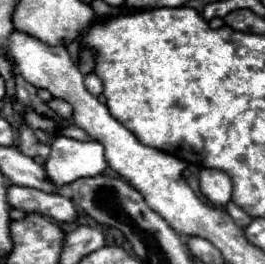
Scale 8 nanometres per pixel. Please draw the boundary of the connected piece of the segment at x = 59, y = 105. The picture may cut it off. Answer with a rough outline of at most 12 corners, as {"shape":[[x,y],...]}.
{"shape":[[63,99],[47,101],[57,115],[71,119],[71,105]]}

